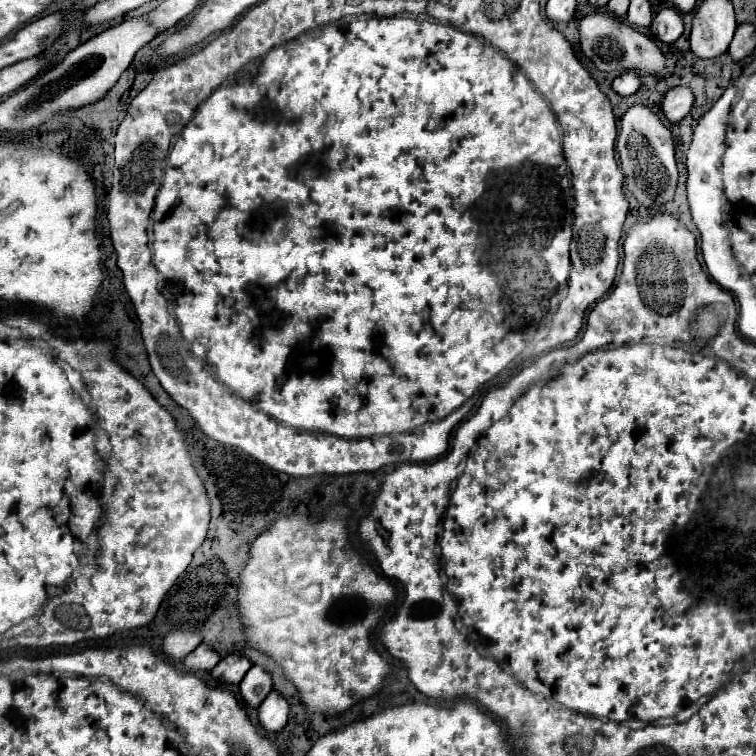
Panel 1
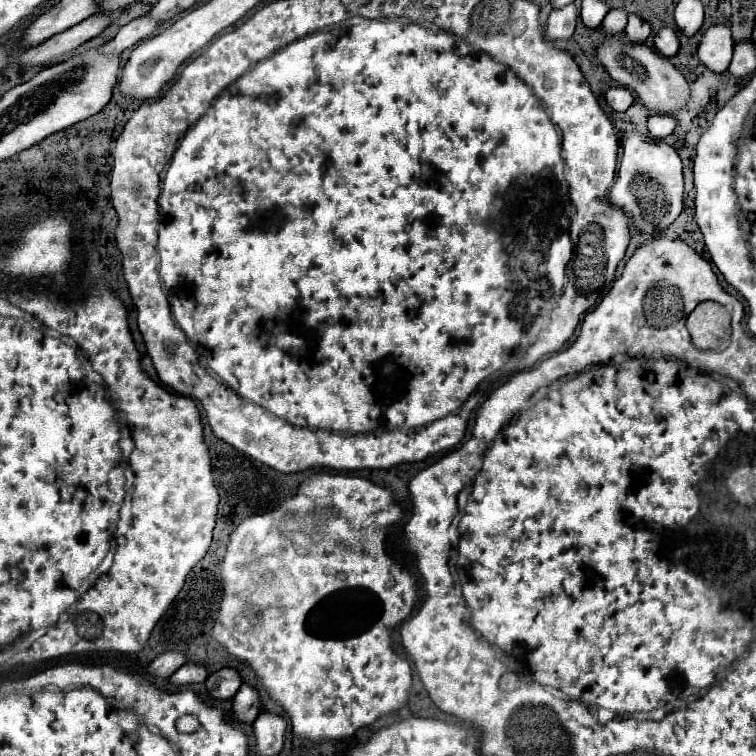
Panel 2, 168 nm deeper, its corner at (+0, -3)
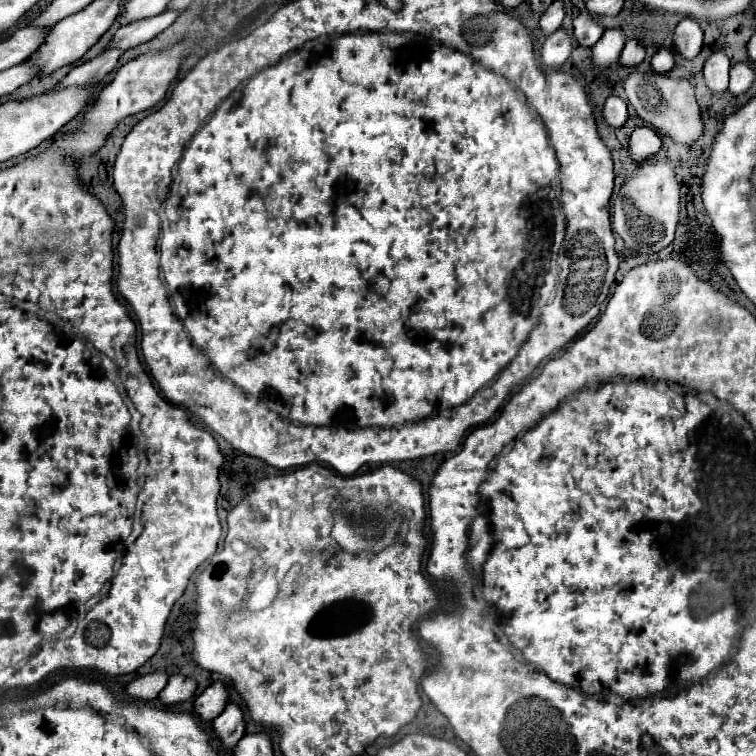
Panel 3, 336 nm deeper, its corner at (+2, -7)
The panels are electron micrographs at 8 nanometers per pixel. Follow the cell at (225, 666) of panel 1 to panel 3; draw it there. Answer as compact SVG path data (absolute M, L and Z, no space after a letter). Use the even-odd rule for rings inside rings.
M216 681L210 687L206 687L200 697L196 697L194 709L200 715L200 719L212 721L214 717L218 717L224 711L226 701L228 701L228 689L222 681Z

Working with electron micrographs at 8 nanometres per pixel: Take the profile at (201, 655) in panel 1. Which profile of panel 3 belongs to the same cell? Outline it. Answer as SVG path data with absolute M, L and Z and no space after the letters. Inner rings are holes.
M180 673L176 675L170 675L168 679L168 685L160 691L158 699L164 703L164 705L174 705L174 703L182 703L186 699L190 699L196 691L196 681L192 677L184 677Z

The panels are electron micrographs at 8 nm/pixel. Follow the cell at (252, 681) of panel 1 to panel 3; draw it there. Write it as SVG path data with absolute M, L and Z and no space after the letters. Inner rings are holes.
M228 703L226 709L212 721L212 725L226 747L234 747L246 733L244 713L236 703Z

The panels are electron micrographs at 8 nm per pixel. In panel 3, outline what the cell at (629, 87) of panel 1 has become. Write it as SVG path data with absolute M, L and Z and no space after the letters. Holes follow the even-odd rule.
M608 97L606 105L604 105L604 119L612 127L622 127L628 119L626 101L620 99L620 97Z

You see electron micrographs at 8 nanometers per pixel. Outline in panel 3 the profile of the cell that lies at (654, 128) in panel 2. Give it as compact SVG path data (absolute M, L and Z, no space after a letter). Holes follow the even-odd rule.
M636 127L630 137L630 153L634 161L644 161L658 153L662 147L662 137L652 127Z

